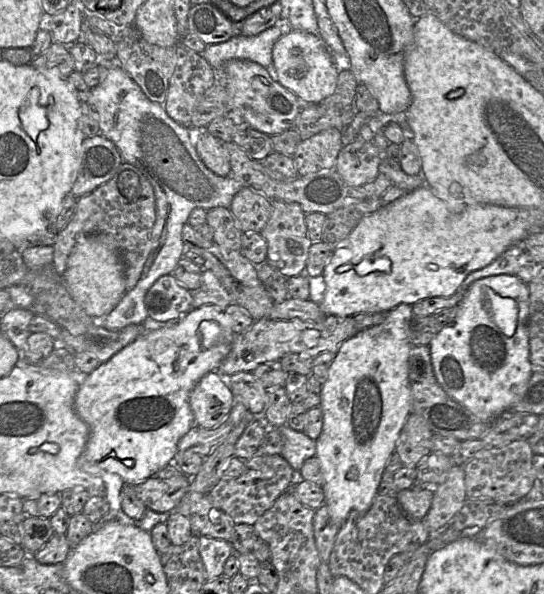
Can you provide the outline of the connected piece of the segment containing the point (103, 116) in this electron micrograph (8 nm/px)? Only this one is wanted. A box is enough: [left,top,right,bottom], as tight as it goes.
[87,57,242,331]

